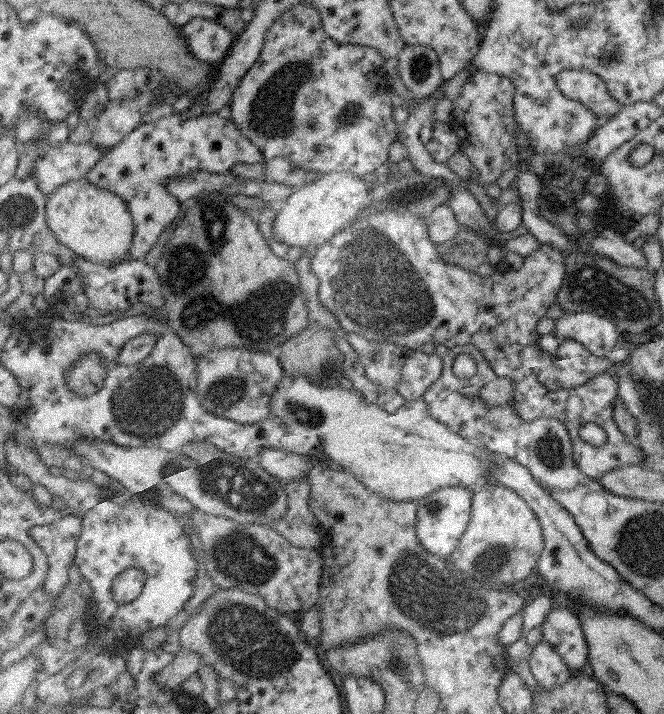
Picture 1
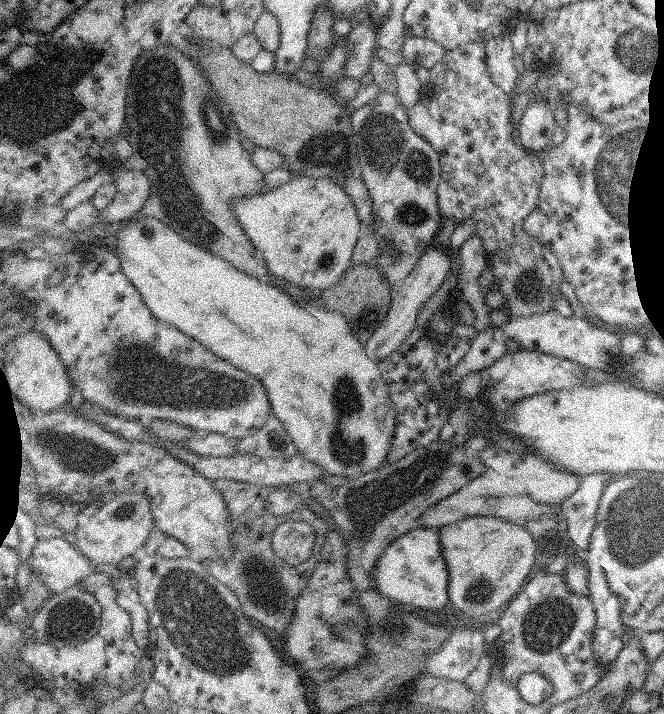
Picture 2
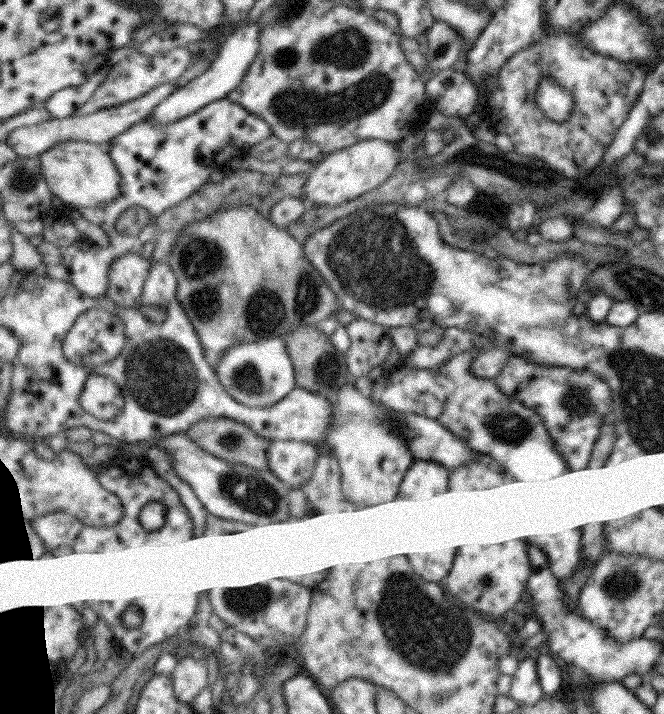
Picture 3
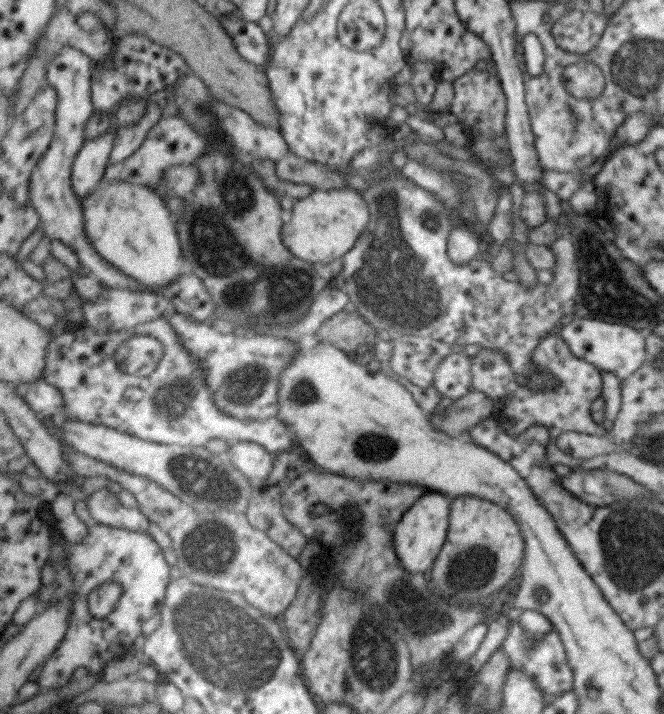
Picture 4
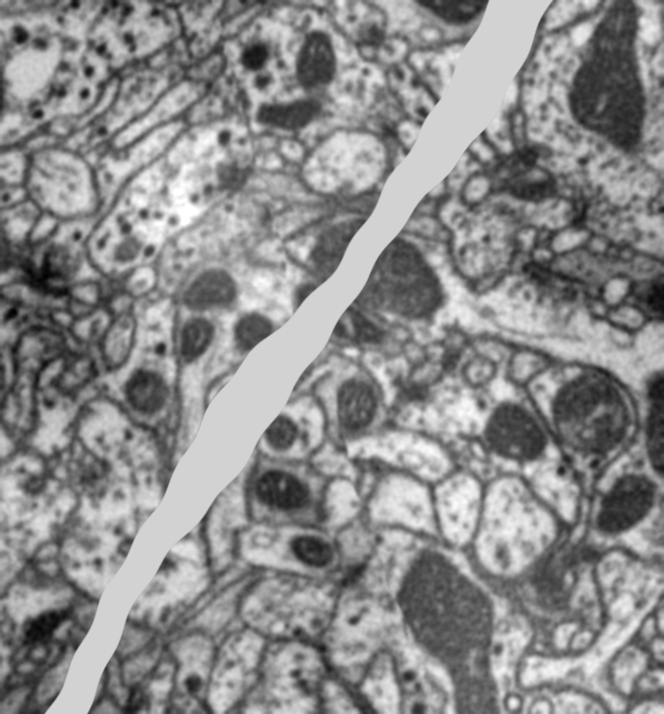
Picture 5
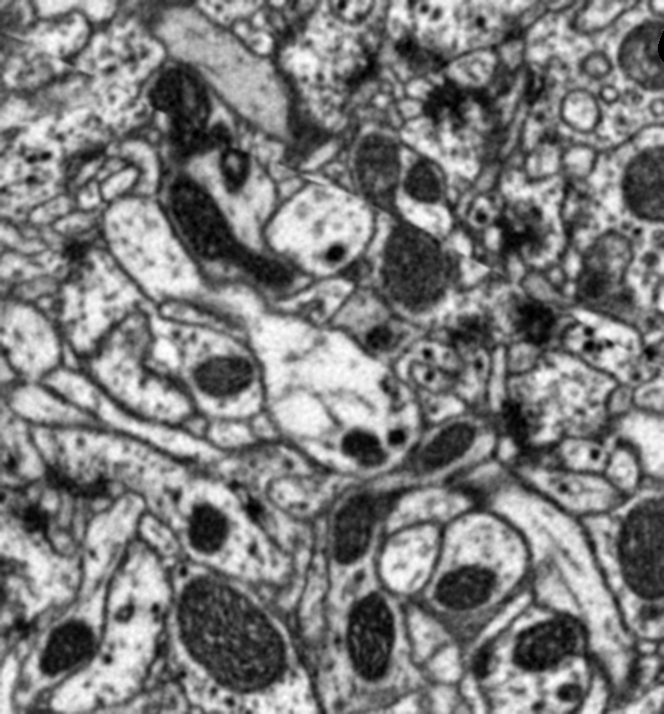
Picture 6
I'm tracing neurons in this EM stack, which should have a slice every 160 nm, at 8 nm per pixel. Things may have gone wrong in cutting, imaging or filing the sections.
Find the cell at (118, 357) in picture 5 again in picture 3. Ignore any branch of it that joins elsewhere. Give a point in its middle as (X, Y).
(128, 275)

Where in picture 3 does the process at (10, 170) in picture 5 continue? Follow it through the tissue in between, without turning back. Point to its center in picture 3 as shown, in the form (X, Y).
(30, 142)

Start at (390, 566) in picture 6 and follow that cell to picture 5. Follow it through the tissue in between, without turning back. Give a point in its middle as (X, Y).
(459, 502)

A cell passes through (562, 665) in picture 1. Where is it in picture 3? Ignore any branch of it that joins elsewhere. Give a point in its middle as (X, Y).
(527, 690)

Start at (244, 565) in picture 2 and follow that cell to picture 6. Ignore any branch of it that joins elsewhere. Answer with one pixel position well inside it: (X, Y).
(252, 478)

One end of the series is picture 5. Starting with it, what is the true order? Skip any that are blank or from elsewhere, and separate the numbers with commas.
5, 3, 1, 4, 6, 2

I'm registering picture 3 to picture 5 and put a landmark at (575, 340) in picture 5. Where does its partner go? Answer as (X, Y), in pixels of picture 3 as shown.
(568, 330)

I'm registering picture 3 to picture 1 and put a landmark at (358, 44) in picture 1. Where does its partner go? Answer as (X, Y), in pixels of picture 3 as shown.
(387, 17)

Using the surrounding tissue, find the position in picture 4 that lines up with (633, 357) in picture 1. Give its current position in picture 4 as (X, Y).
(618, 371)

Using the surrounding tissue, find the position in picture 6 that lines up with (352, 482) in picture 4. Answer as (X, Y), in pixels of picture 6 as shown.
(353, 491)

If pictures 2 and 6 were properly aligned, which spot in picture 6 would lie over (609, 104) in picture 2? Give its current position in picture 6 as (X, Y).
(628, 107)

